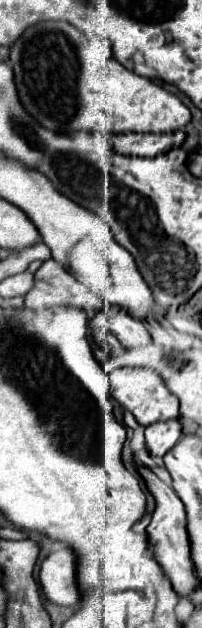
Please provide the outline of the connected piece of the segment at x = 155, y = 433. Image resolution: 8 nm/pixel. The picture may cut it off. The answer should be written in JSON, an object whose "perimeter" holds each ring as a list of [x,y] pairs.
{"perimeter":[[[177,419],[165,423],[153,423],[145,429],[145,439],[147,439],[147,451],[153,457],[163,457],[181,439],[181,425]]]}

